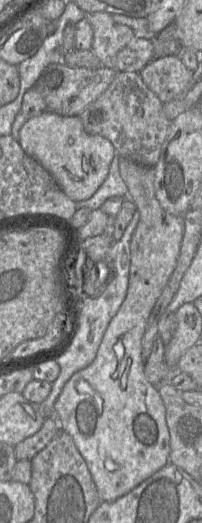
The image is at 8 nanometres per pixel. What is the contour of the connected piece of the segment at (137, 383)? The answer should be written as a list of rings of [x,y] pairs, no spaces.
[[[119,158],[119,172],[127,186],[127,196],[140,213],[130,242],[130,268],[126,297],[110,321],[96,358],[86,368],[74,373],[64,385],[54,408],[60,429],[68,433],[83,457],[102,502],[113,502],[126,495],[169,462],[170,434],[165,406],[156,386],[147,381],[142,359],[142,338],[149,315],[173,273],[184,234],[183,216],[166,212],[155,197],[154,167],[146,167],[130,159]]]

